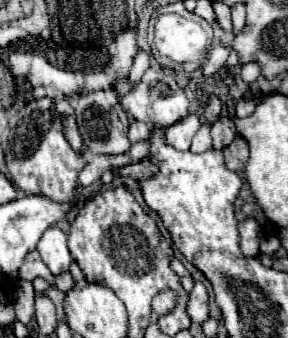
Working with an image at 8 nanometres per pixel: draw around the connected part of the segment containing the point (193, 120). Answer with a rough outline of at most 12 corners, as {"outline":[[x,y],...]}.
{"outline":[[196,114],[168,128],[168,144],[190,150],[190,140],[202,126]]}

